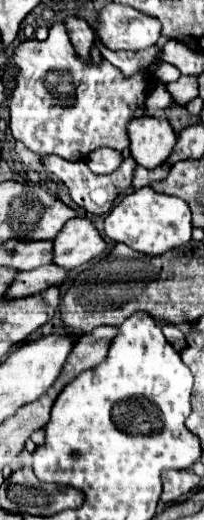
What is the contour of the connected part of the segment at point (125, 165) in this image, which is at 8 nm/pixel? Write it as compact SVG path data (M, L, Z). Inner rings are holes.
M41 157L43 159L43 165L69 189L69 195L71 199L83 207L85 211L93 213L93 215L105 215L111 211L113 207L113 201L119 193L127 191L131 187L131 179L133 179L133 169L135 169L135 161L133 157L125 159L121 163L121 167L117 171L113 171L111 175L95 175L89 171L89 167L83 163L83 161L61 161L61 157Z

